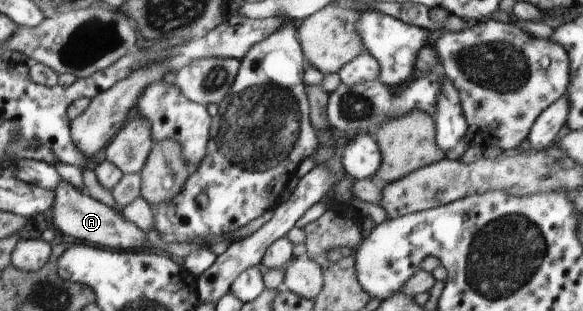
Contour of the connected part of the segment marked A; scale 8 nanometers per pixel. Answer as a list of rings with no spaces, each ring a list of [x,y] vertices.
[[[63,180],[55,191],[56,200],[52,208],[52,226],[62,233],[76,238],[84,244],[100,247],[102,249],[122,250],[131,248],[134,251],[145,245],[148,235],[135,224],[129,222],[120,210],[109,208],[108,205],[94,200],[83,194],[82,190]]]

